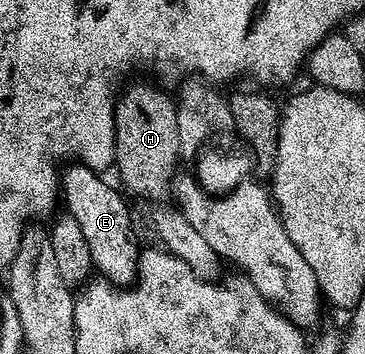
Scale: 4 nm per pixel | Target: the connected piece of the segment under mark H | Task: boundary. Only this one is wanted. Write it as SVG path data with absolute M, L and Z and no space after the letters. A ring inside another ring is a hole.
M139 82L125 90L118 95L115 104L114 169L119 169L119 178L124 186L122 189L128 195L157 198L153 200L166 199L163 197L168 197L177 173L175 161L179 158L179 146L181 147L176 103L172 95L170 98L165 91L158 90L147 82Z

